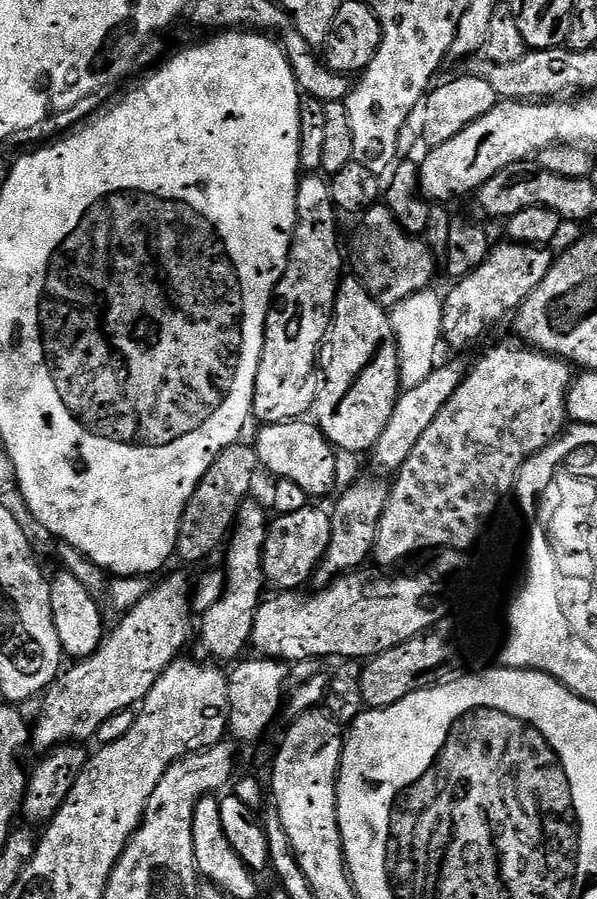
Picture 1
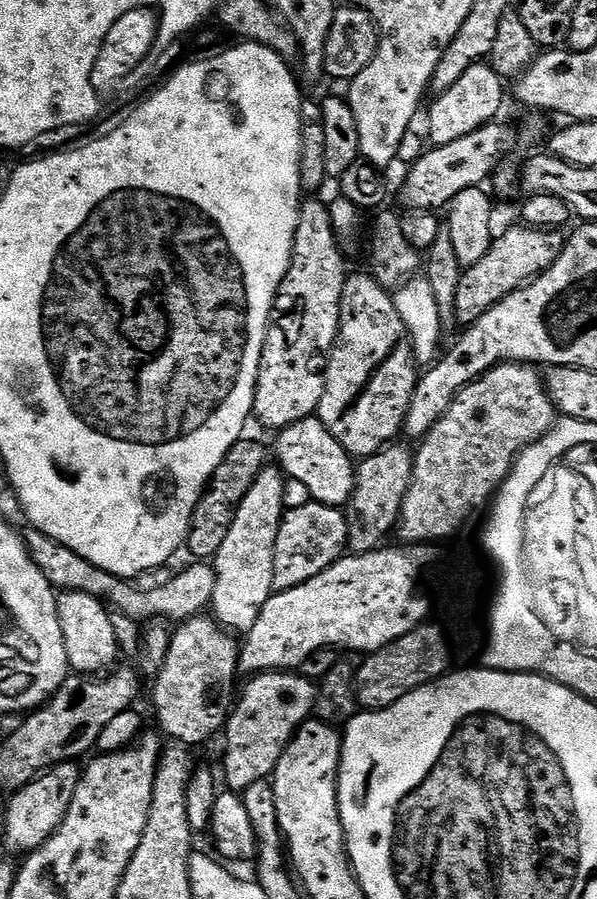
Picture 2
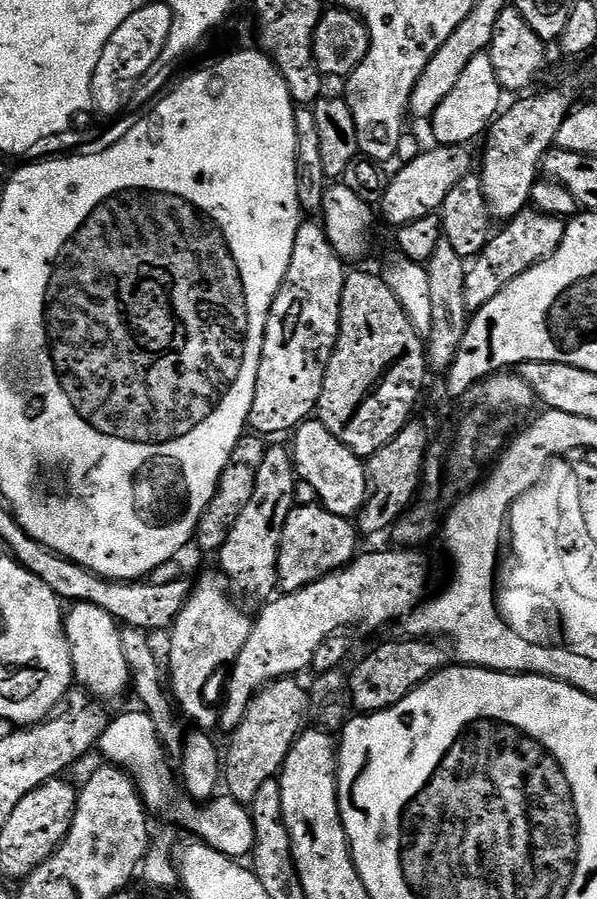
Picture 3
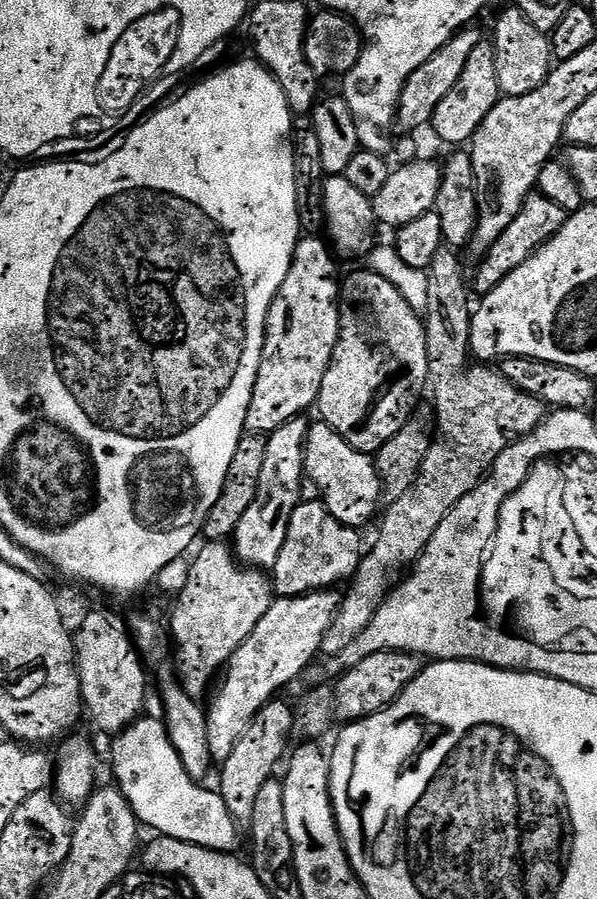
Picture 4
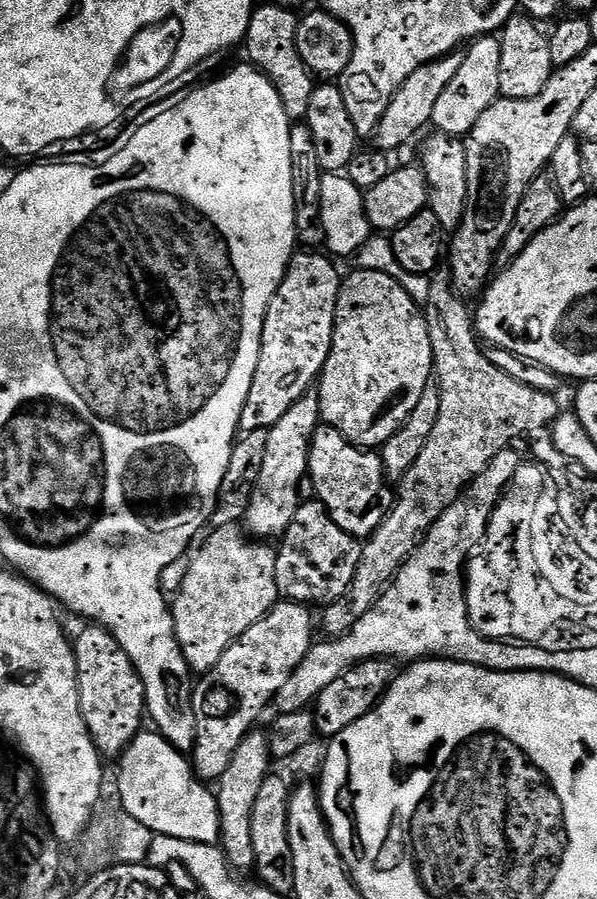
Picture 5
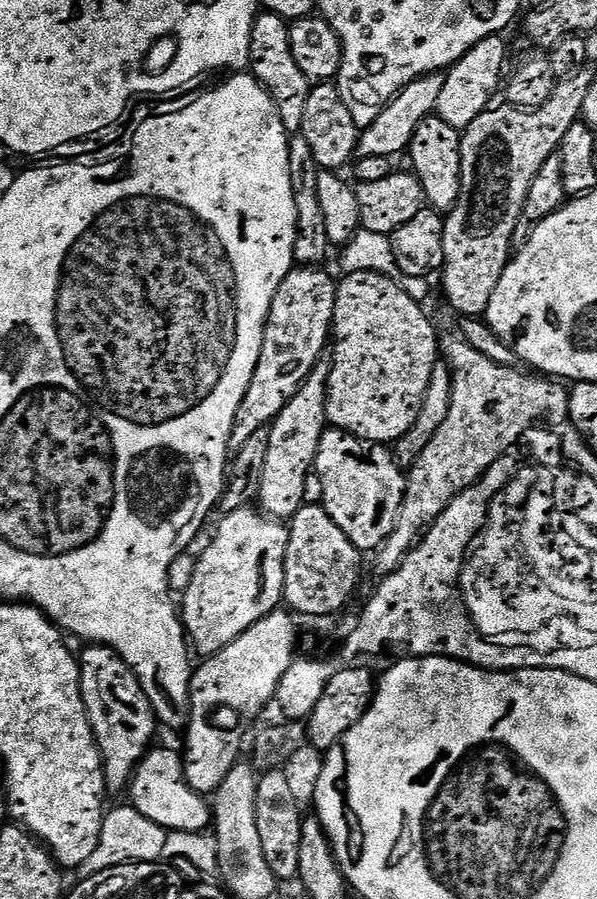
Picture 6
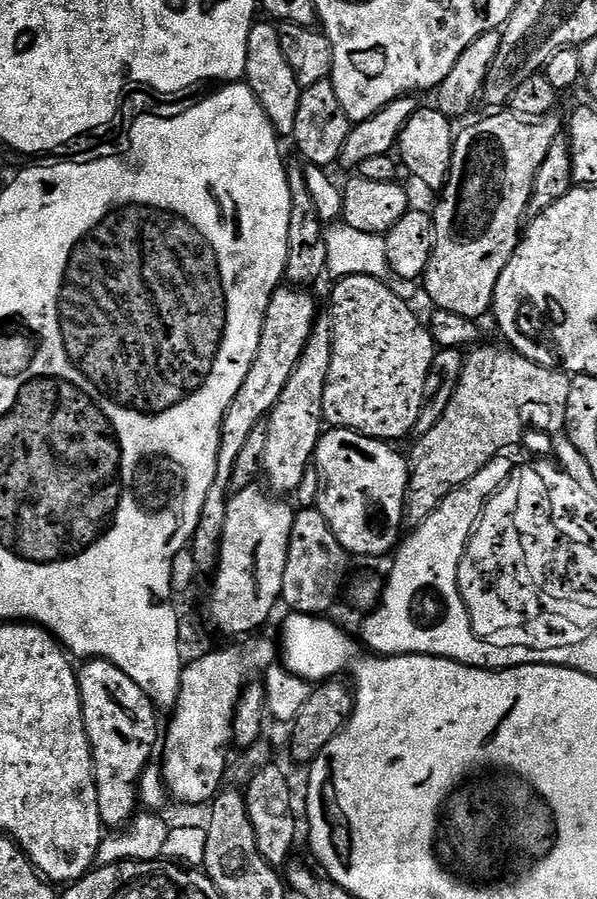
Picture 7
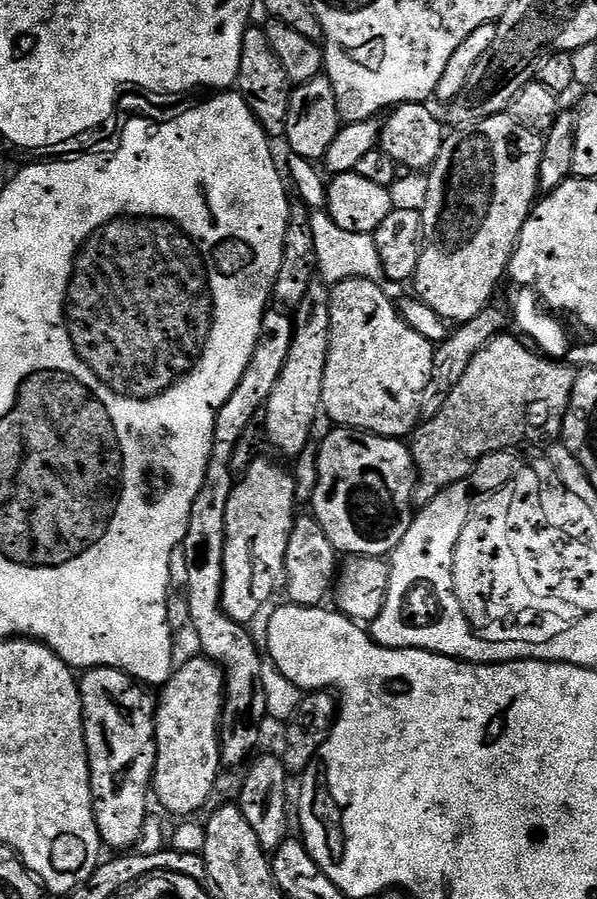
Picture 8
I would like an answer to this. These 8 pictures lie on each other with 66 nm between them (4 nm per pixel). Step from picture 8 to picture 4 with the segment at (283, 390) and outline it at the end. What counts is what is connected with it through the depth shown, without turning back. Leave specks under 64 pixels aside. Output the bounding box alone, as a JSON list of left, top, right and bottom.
[234,416,310,570]

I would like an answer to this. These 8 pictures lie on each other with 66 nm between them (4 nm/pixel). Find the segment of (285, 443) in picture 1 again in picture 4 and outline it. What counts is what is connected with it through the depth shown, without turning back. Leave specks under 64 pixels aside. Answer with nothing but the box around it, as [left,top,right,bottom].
[304,422,382,530]

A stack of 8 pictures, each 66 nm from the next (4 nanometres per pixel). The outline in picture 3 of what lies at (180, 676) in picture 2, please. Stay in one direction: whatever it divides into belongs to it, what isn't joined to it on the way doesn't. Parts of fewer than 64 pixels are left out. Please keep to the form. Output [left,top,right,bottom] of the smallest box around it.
[166,570,253,730]

